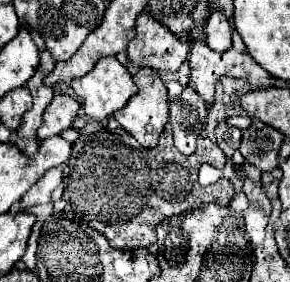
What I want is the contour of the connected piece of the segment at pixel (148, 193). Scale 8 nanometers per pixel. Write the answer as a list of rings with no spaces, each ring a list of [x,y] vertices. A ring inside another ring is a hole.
[[[171,130],[161,132],[159,144],[155,148],[143,148],[127,132],[111,134],[109,138],[81,136],[79,140],[73,142],[73,152],[71,152],[71,158],[67,160],[69,174],[65,176],[63,200],[69,204],[69,208],[75,214],[79,214],[81,218],[87,218],[87,224],[95,226],[95,230],[99,230],[107,238],[107,242],[111,242],[111,246],[115,246],[115,248],[149,246],[149,244],[155,244],[155,240],[157,240],[155,238],[155,226],[161,220],[165,220],[173,214],[183,214],[183,212],[187,212],[189,206],[211,204],[211,202],[215,202],[219,206],[231,204],[235,190],[227,178],[221,178],[221,180],[217,180],[217,184],[211,184],[211,186],[199,186],[197,172],[199,172],[201,164],[205,164],[205,162],[215,166],[215,168],[223,168],[225,166],[225,154],[221,152],[221,148],[217,144],[213,144],[209,138],[203,138],[203,136],[199,136],[197,150],[191,156],[179,154],[179,150],[175,150]]]

